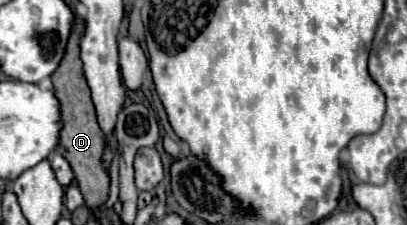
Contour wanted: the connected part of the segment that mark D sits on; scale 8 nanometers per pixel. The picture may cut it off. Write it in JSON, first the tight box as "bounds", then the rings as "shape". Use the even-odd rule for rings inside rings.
{"bounds":[51,18,109,208],"shape":[[[75,18],[75,28],[71,28],[71,40],[67,40],[67,52],[59,64],[59,68],[51,74],[55,96],[59,96],[59,110],[63,112],[63,128],[59,132],[59,154],[63,154],[75,174],[75,180],[79,184],[79,190],[83,192],[85,204],[89,208],[101,206],[107,200],[109,194],[109,176],[105,168],[101,166],[101,154],[103,154],[103,132],[95,118],[95,108],[89,96],[89,86],[83,76],[83,66],[79,58],[79,38],[83,34],[83,22]]]}

